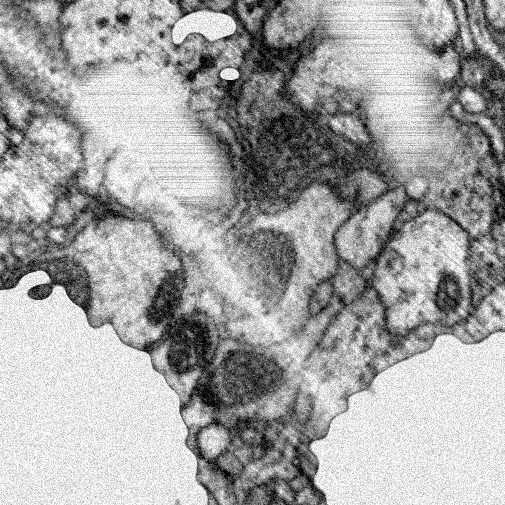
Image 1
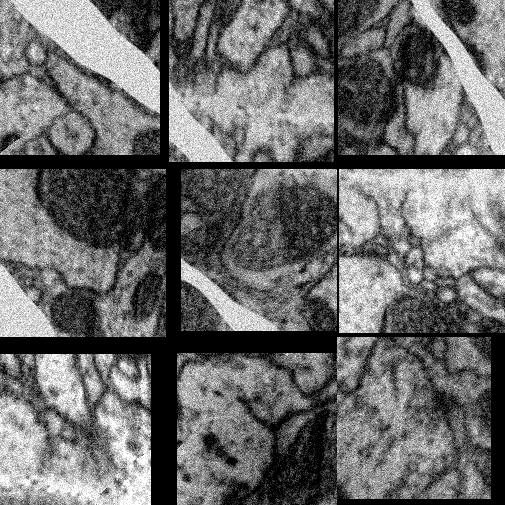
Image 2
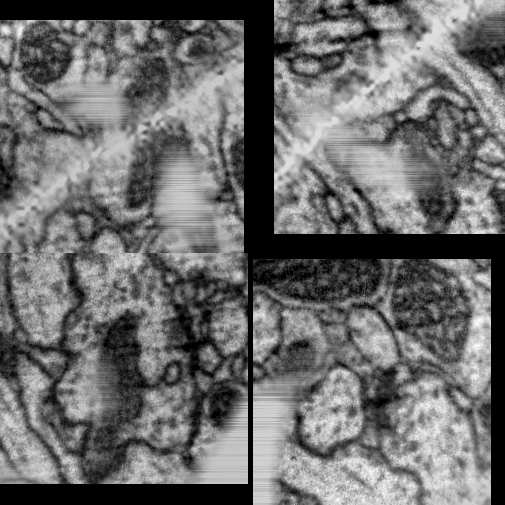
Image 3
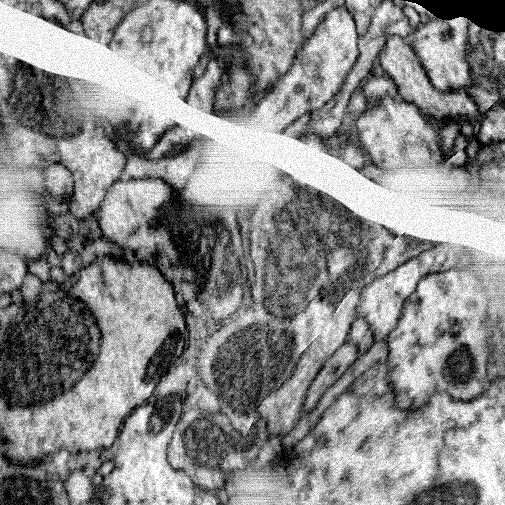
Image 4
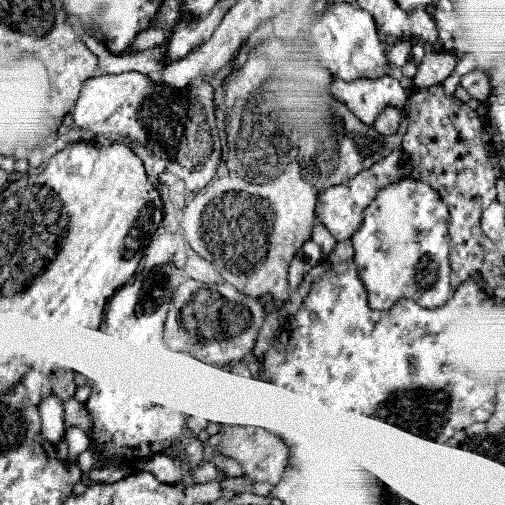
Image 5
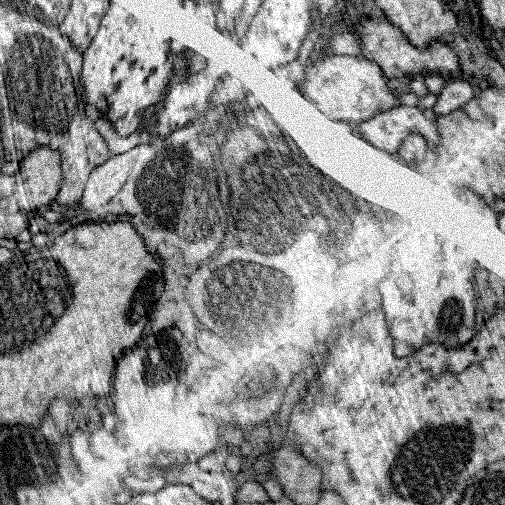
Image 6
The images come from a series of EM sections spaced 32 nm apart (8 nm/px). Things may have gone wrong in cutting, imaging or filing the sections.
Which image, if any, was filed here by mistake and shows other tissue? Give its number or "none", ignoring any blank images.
3

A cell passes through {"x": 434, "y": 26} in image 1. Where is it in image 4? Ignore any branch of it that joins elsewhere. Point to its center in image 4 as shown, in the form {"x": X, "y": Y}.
{"x": 442, "y": 46}

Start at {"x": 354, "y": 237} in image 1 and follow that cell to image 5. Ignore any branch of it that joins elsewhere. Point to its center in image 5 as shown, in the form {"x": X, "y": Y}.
{"x": 341, "y": 208}

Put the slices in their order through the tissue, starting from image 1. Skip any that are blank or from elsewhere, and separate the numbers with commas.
1, 2, 6, 5, 4

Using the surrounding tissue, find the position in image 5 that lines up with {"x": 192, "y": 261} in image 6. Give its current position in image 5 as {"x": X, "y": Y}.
{"x": 190, "y": 192}

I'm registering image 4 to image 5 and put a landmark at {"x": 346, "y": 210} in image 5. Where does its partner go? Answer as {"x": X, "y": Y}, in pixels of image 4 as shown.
{"x": 389, "y": 304}

